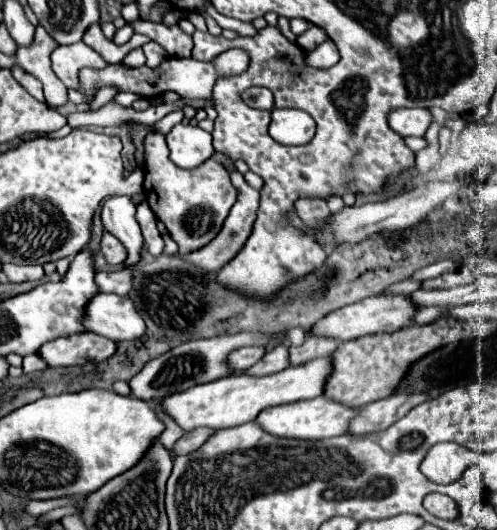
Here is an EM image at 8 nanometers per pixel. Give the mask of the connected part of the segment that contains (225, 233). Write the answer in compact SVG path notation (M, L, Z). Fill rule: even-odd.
M228 169L228 175L230 175L230 179L232 179L232 183L236 185L236 191L238 191L238 201L234 203L234 207L230 209L230 215L226 217L226 221L224 221L224 225L222 225L222 229L220 229L220 233L218 233L218 237L216 239L212 239L210 241L210 245L206 245L206 247L202 247L202 249L198 249L198 251L194 251L194 253L188 253L188 255L184 255L182 259L186 259L186 261L190 261L190 263L194 263L194 265L198 265L198 267L202 267L206 273L218 273L242 247L244 247L244 243L246 243L246 239L250 237L250 231L252 231L252 227L254 221L256 219L256 211L259 207L259 199L260 194L258 190L250 187L246 181L244 181L244 177L242 177L242 173L240 171L236 171L236 169Z

